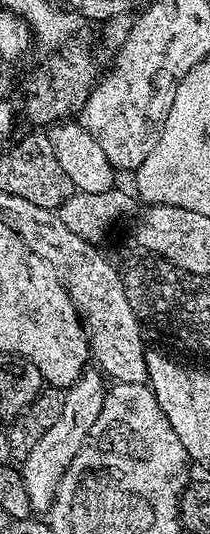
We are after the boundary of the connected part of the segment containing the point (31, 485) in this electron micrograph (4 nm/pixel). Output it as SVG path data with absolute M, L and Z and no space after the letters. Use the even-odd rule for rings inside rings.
M96 368L85 369L80 379L73 386L67 387L62 416L58 416L58 421L46 431L46 436L42 436L42 440L38 440L38 444L34 444L34 448L30 448L22 460L19 471L24 477L26 493L30 495L30 504L37 515L44 516L51 511L56 489L60 487L66 468L70 468L74 456L78 456L82 444L88 439L90 428L94 428L94 420L98 420L102 412L105 393L105 375Z

